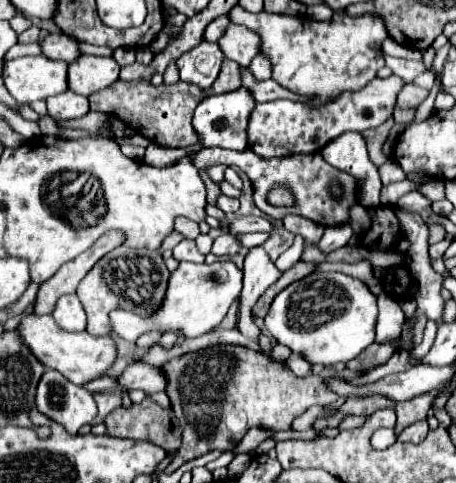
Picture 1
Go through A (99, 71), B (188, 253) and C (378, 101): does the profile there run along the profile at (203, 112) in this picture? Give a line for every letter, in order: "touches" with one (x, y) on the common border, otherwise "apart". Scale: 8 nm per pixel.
A: apart
B: apart
C: touches (248, 125)

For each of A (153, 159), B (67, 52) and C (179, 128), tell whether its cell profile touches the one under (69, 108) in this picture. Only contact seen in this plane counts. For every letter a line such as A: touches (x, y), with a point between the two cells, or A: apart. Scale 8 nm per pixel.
A: apart
B: apart
C: touches (88, 103)

